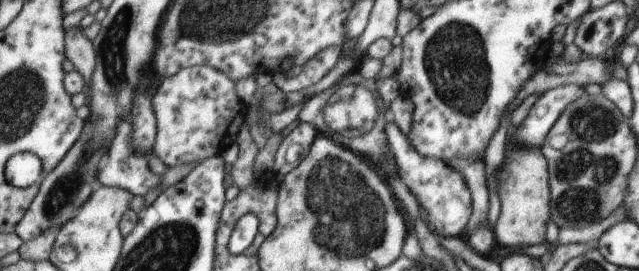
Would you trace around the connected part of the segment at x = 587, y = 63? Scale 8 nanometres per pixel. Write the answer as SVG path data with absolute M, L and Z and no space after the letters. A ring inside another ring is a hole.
M582 57L578 62L567 63L561 61L556 63L556 67L548 67L542 71L536 71L536 75L532 75L532 79L528 79L528 83L524 83L524 87L520 89L520 93L516 95L516 99L507 111L519 107L524 99L536 93L542 93L556 86L566 85L568 83L588 85L595 83L601 86L604 81L608 81L612 77L612 71L608 69L608 64L604 58L598 59L594 57Z

